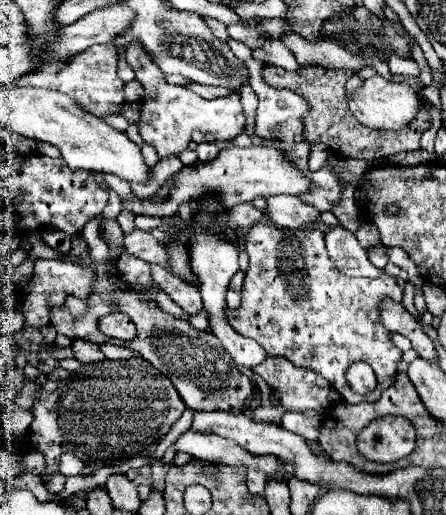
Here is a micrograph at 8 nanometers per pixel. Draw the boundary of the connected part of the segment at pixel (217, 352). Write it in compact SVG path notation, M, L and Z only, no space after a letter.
M104 218L100 224L102 238L106 240L110 248L110 258L102 264L92 264L94 270L94 286L92 294L88 296L86 304L88 310L82 316L72 316L66 306L58 306L50 310L50 324L56 328L56 332L74 338L84 338L98 344L106 343L106 335L100 332L96 322L98 318L110 311L120 310L126 316L132 318L132 322L138 328L138 334L134 340L130 340L126 346L136 350L144 360L148 360L156 370L164 372L178 390L180 398L190 410L224 410L224 412L242 412L242 406L246 400L256 394L252 382L242 372L236 372L236 366L232 364L232 358L228 352L224 352L224 346L212 332L200 332L196 330L188 320L176 318L168 312L164 312L152 298L148 298L144 292L152 286L156 286L150 264L124 252L122 244L122 230L116 220Z

